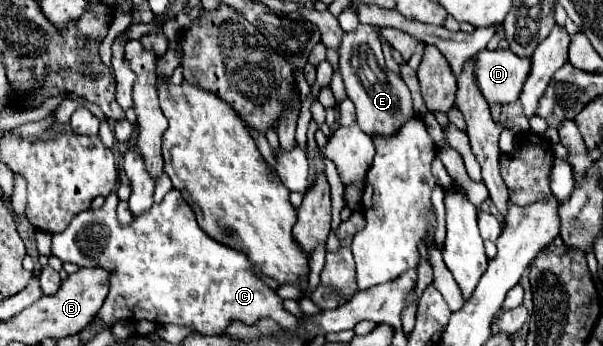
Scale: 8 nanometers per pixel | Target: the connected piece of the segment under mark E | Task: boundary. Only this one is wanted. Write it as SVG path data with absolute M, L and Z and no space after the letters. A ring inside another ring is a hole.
M359 25L357 31L343 35L341 49L339 49L339 69L341 69L343 81L345 81L347 97L357 107L359 127L367 135L369 135L369 131L373 131L373 135L369 135L369 137L387 139L387 137L395 135L403 127L403 123L407 123L409 119L415 117L409 87L397 73L393 73L385 65L379 37L369 25Z

